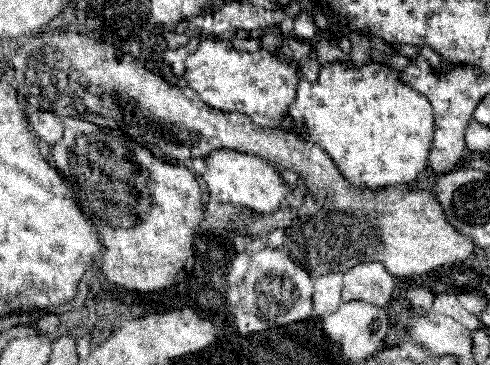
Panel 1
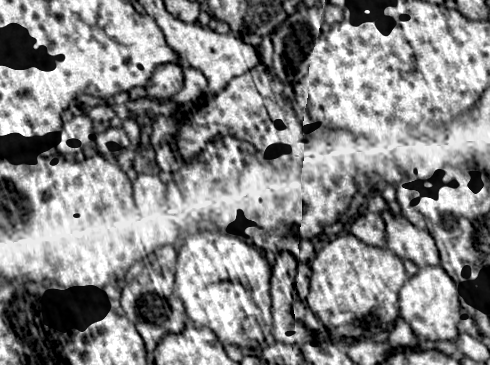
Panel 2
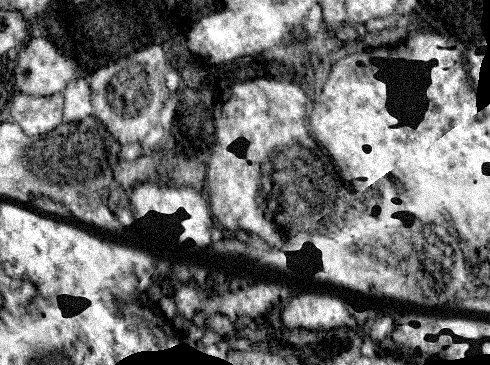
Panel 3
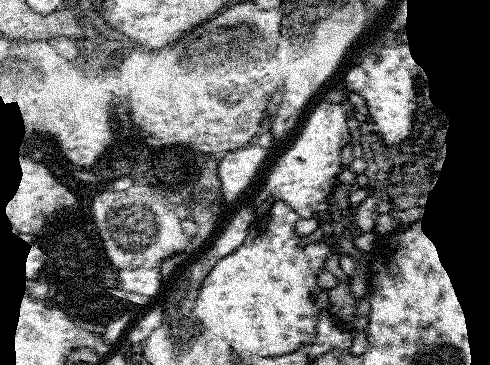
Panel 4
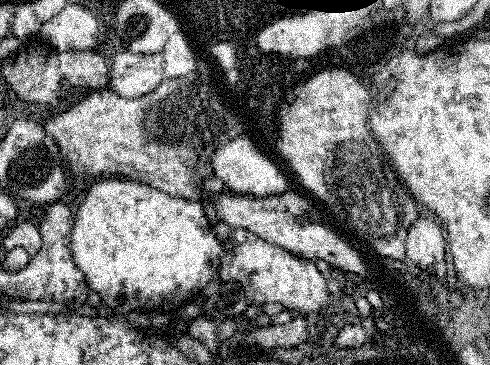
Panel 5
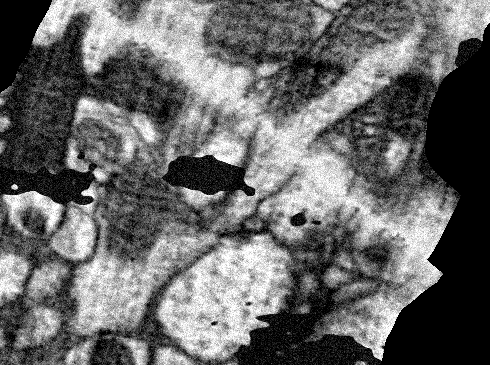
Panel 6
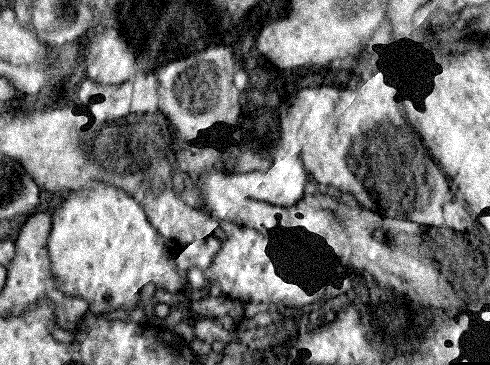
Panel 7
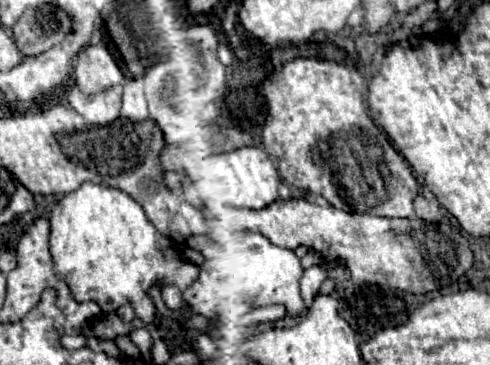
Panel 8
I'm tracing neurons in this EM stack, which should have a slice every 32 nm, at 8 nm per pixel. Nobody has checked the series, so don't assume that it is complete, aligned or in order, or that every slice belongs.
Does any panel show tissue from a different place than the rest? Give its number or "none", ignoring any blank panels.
2

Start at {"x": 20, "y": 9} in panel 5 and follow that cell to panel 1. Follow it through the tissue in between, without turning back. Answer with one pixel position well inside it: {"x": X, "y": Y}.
{"x": 481, "y": 350}

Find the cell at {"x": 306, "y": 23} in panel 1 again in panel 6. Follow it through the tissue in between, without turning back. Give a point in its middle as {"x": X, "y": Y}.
{"x": 332, "y": 276}

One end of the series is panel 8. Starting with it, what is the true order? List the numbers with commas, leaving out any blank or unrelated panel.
8, 4, 7, 3, 1, 6, 5

